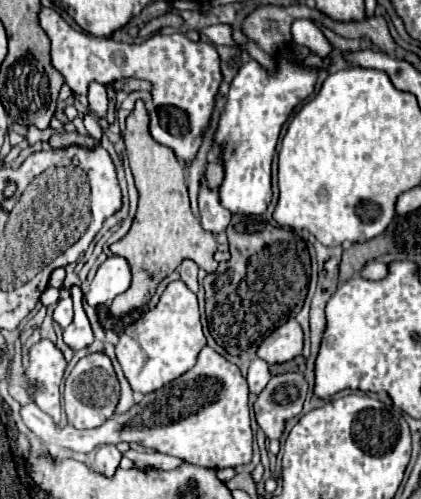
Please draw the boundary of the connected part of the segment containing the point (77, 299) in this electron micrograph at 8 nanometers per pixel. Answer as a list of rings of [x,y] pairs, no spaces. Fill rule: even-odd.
[[[70,286],[70,288],[62,288],[72,296],[74,302],[74,320],[66,330],[64,330],[64,342],[72,348],[72,350],[82,350],[88,348],[94,340],[92,336],[92,328],[90,322],[86,318],[86,312],[83,308],[84,295],[80,286]]]

